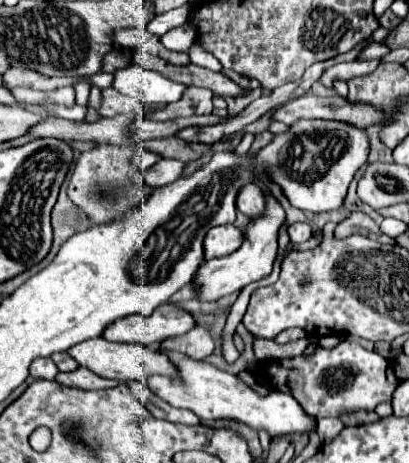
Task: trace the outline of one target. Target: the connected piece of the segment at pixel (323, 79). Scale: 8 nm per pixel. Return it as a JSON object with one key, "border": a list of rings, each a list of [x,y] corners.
{"border":[[[370,60],[370,62],[344,62],[344,64],[334,64],[330,66],[322,76],[320,76],[320,84],[326,88],[334,88],[336,80],[352,80],[356,76],[364,76],[370,74],[380,62],[378,60]]]}

